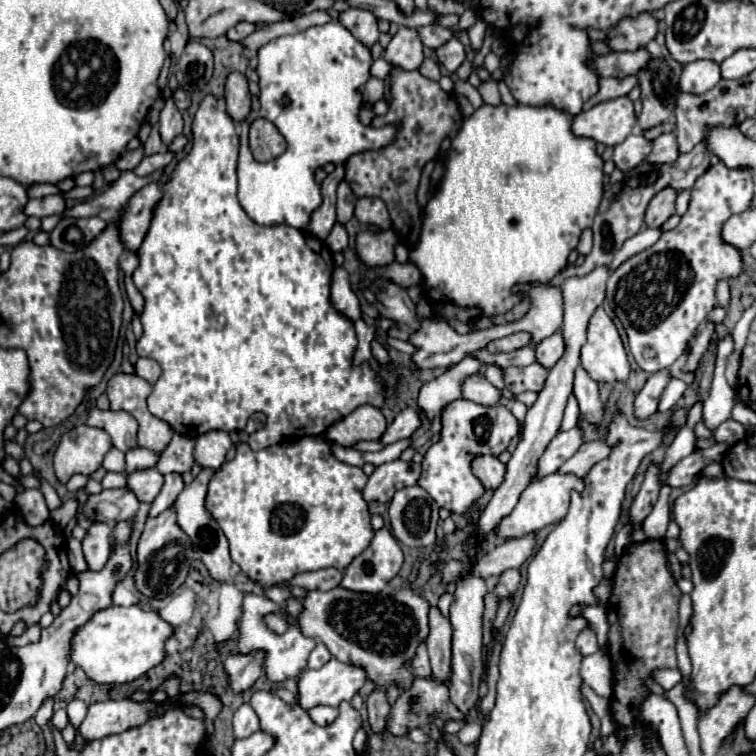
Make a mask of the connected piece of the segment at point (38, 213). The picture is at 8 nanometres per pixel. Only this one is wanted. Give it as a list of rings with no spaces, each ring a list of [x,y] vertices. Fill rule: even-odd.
[[[58,194],[28,200],[28,204],[24,206],[24,214],[26,216],[36,216],[36,218],[44,218],[44,216],[60,214],[60,212],[64,212],[64,198],[58,196]]]

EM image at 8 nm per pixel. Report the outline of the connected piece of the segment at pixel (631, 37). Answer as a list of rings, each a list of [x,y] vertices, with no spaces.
[[[650,12],[638,18],[624,18],[610,30],[610,48],[616,52],[634,52],[654,40],[658,34],[658,20]]]

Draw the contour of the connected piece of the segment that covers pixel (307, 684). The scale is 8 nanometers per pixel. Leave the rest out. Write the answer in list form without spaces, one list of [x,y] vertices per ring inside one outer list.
[[[330,658],[320,670],[304,670],[298,682],[300,706],[310,710],[318,704],[338,706],[342,700],[350,700],[364,684],[368,676],[362,666],[344,664]]]

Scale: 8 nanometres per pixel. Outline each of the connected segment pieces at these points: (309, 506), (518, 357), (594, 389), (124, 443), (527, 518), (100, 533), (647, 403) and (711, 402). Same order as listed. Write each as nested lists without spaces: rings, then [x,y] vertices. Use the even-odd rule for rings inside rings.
[[[316,438],[256,452],[240,444],[236,456],[212,476],[206,510],[224,530],[232,560],[252,582],[270,588],[308,570],[332,566],[344,572],[368,548],[374,530],[362,496],[366,482],[362,468],[336,460],[330,446]]]
[[[524,346],[520,350],[506,352],[506,354],[490,354],[484,348],[484,350],[478,350],[478,352],[472,352],[472,356],[478,356],[484,364],[496,364],[496,366],[502,366],[502,368],[508,368],[508,366],[528,366],[528,364],[536,362],[536,352],[534,352],[532,346]]]
[[[582,366],[576,368],[574,396],[578,398],[584,420],[588,420],[594,428],[600,428],[600,424],[604,420],[604,404],[600,400],[598,384],[588,376],[588,372]]]
[[[92,408],[88,412],[86,424],[88,426],[96,426],[96,428],[104,428],[110,434],[110,438],[112,438],[114,448],[118,448],[122,452],[128,452],[130,448],[136,446],[136,430],[138,430],[138,424],[124,410],[114,412],[114,410]]]
[[[548,474],[544,478],[536,478],[532,480],[532,484],[522,492],[516,508],[512,510],[510,516],[506,516],[500,526],[496,528],[496,532],[504,538],[520,538],[524,534],[536,532],[548,524],[556,524],[560,522],[566,514],[568,514],[568,506],[570,506],[570,494],[572,490],[582,492],[584,490],[584,478],[578,478],[576,474]]]
[[[94,522],[82,540],[82,548],[84,548],[84,558],[88,564],[88,570],[104,568],[104,564],[112,552],[110,526],[106,522]]]
[[[658,370],[648,378],[648,382],[644,384],[644,388],[638,392],[638,396],[634,400],[634,412],[638,418],[648,418],[650,414],[654,414],[658,410],[660,396],[662,396],[664,388],[668,386],[668,382],[670,382],[668,370]]]
[[[724,336],[718,342],[718,360],[716,360],[716,372],[714,372],[710,396],[703,402],[702,422],[710,432],[714,432],[722,422],[731,418],[731,411],[736,404],[736,390],[728,386],[724,376],[726,362],[732,350],[734,350],[732,336]]]

